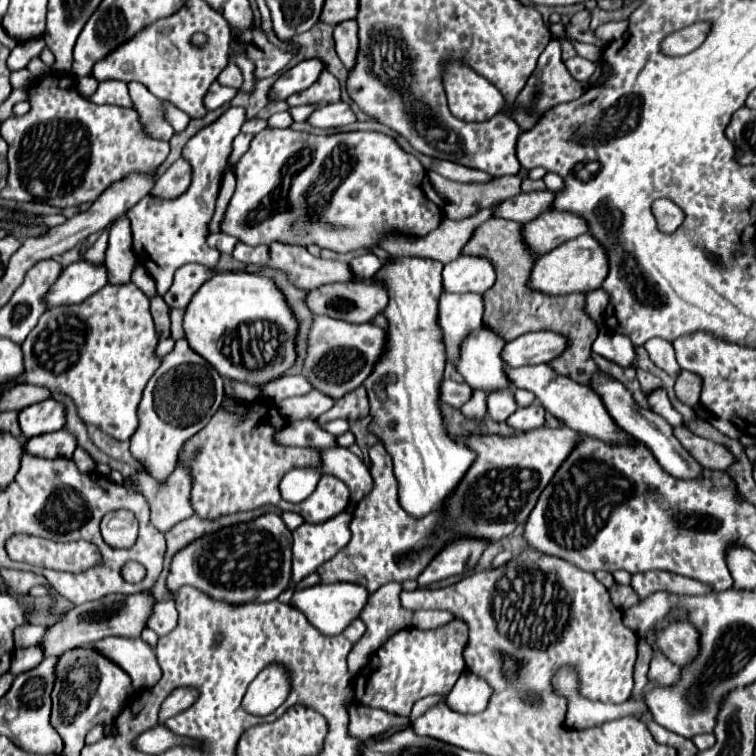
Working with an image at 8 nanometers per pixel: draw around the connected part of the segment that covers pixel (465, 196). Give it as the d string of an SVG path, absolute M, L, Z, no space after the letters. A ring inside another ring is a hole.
M428 172L434 188L444 196L446 218L464 220L474 216L476 212L488 208L498 200L506 200L510 196L520 194L520 178L518 176L500 176L488 184L460 184L442 178L436 172Z

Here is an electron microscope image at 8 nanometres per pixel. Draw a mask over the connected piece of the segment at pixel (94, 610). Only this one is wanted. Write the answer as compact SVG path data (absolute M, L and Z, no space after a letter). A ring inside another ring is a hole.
M140 592L140 594L108 594L102 600L86 602L80 606L74 606L62 622L52 626L42 640L44 654L46 656L60 656L62 652L76 648L76 646L86 646L90 642L102 640L106 636L124 636L124 638L138 638L140 632L144 630L144 624L152 612L154 600L150 594Z

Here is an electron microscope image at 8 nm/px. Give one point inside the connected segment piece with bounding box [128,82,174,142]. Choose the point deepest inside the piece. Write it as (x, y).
(149, 108)

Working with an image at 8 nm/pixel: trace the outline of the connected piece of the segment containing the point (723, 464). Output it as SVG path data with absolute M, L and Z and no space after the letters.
M684 426L684 448L696 458L696 462L704 468L712 468L712 470L728 470L736 458L720 444L700 438L694 432L690 432Z

